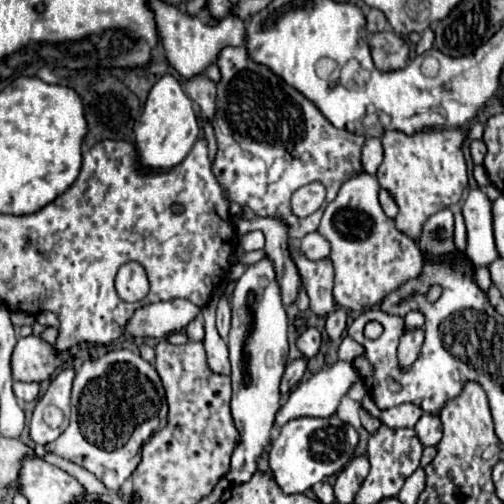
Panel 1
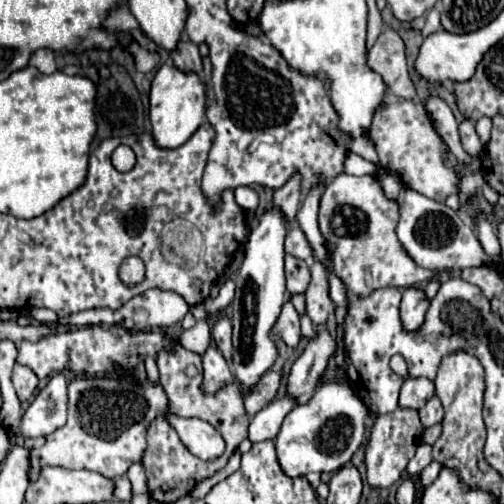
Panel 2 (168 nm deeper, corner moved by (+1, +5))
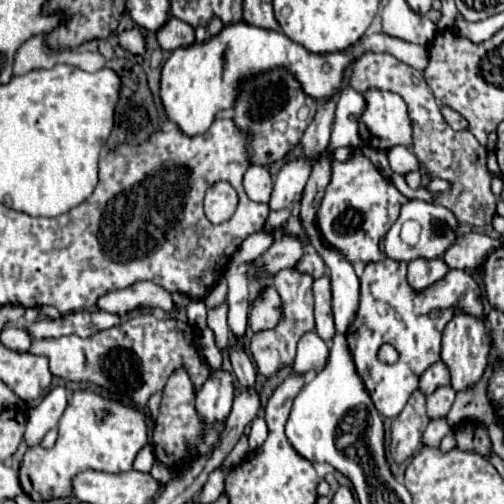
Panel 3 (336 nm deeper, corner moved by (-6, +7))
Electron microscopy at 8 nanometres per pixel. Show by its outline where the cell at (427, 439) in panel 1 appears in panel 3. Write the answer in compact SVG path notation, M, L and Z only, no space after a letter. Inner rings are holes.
M449 385L439 387L435 393L427 397L427 415L431 419L445 417L453 405L453 399L455 399L455 391Z

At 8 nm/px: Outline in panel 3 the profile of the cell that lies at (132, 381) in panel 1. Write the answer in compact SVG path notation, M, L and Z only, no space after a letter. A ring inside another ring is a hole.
M87 389L75 391L75 393L71 393L69 405L59 421L59 437L57 437L57 443L53 445L53 449L43 449L41 445L27 449L23 463L21 463L21 473L19 473L21 487L33 501L67 497L69 487L71 487L71 479L75 473L85 471L85 469L95 469L95 471L105 471L105 473L129 471L133 467L137 453L147 443L149 443L149 423L147 423L147 415L141 409L107 399L107 397L101 397L101 395L87 391Z

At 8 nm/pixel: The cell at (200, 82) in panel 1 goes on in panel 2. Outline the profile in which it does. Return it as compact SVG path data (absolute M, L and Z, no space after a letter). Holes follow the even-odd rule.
M180 39L176 51L170 51L170 57L172 57L174 65L182 71L196 71L196 73L202 71L198 45L192 43L190 39Z

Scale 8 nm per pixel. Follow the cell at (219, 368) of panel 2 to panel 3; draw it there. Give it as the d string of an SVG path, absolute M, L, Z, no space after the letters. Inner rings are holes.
M225 369L211 371L209 379L203 383L203 387L197 391L197 403L199 415L207 421L223 421L229 411L235 397L235 377L233 373Z

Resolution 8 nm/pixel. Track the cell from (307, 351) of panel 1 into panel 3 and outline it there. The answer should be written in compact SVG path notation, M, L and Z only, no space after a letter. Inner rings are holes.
M275 287L251 309L249 313L249 325L253 331L265 331L265 329L275 329L279 321L283 319L283 301Z

